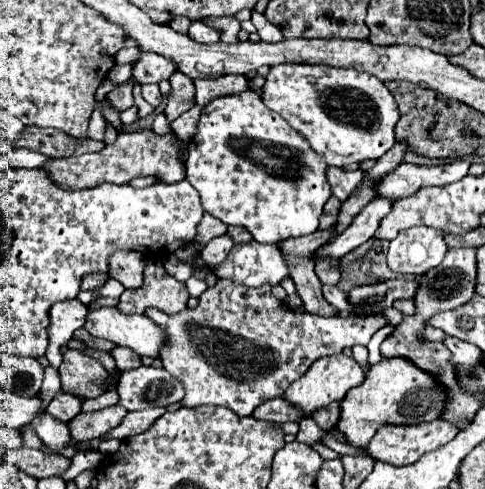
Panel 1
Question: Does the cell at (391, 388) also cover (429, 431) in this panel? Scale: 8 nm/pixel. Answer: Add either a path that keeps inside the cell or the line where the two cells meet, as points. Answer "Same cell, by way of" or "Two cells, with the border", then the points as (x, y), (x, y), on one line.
Two cells, with the border (362, 448), (370, 443), (370, 440), (378, 432), (381, 425), (420, 425), (423, 422), (431, 422), (441, 418)

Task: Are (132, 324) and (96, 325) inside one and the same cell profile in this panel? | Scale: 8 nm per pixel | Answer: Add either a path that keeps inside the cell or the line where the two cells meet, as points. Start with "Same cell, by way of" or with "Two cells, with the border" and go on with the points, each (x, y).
Same cell, by way of (114, 322)

